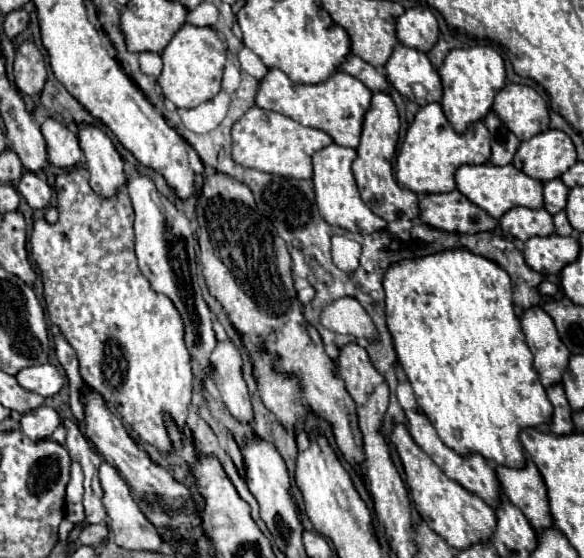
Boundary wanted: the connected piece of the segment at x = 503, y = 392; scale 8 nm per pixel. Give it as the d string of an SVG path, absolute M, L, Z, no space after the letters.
M459 247L389 265L383 287L387 327L397 359L405 369L421 411L435 427L439 439L459 455L479 453L497 465L523 467L525 453L519 443L519 431L549 423L553 407L537 377L533 355L525 345L519 319L513 311L507 271L491 259Z

